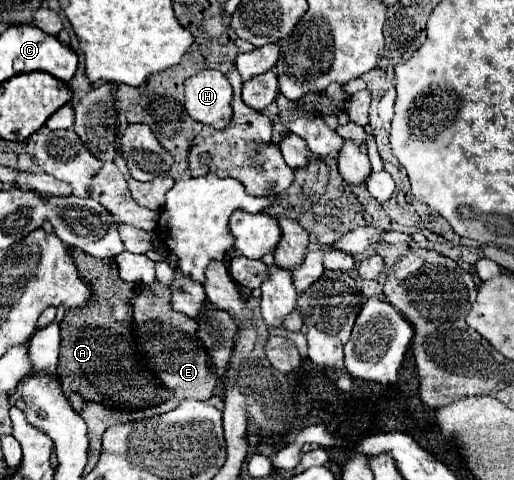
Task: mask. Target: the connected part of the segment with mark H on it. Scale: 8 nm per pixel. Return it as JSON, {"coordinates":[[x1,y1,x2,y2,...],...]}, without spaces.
{"coordinates":[[205,69,185,81,185,109,205,125,225,129,231,123,233,89,221,71]]}

